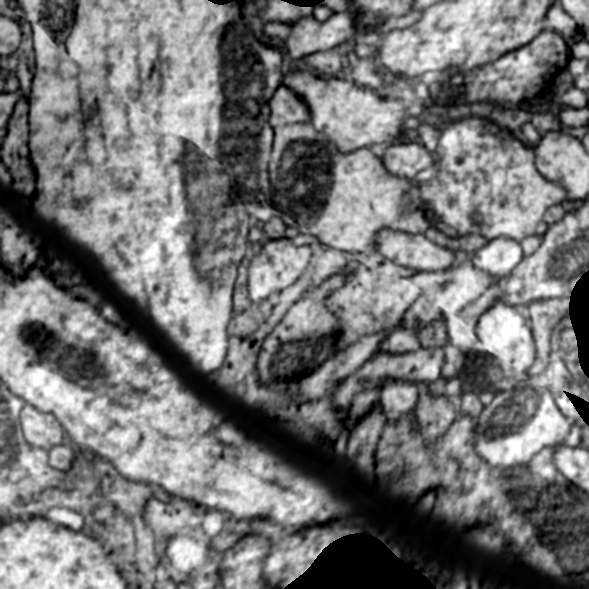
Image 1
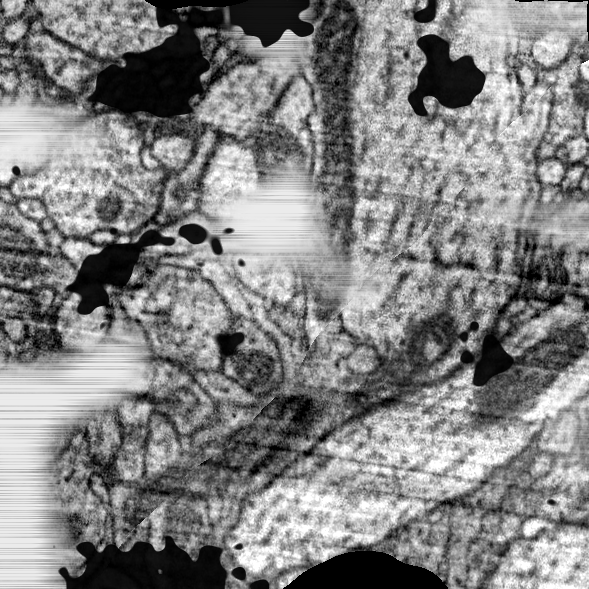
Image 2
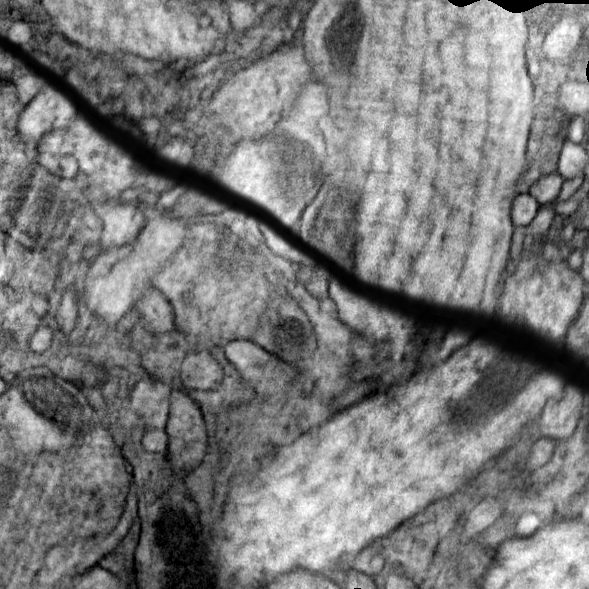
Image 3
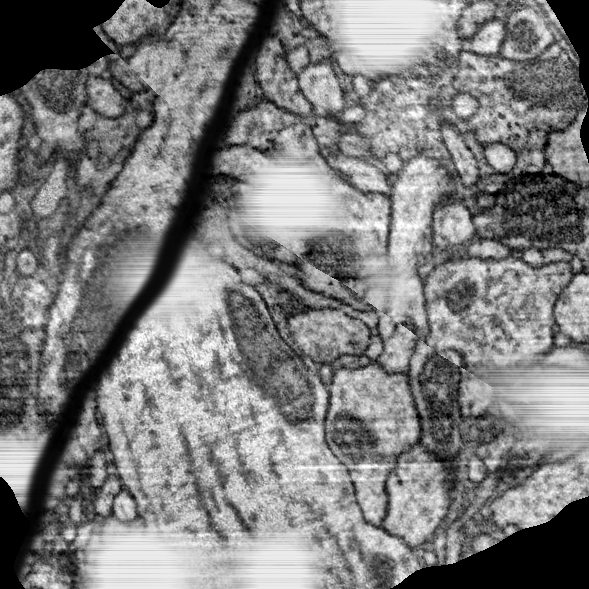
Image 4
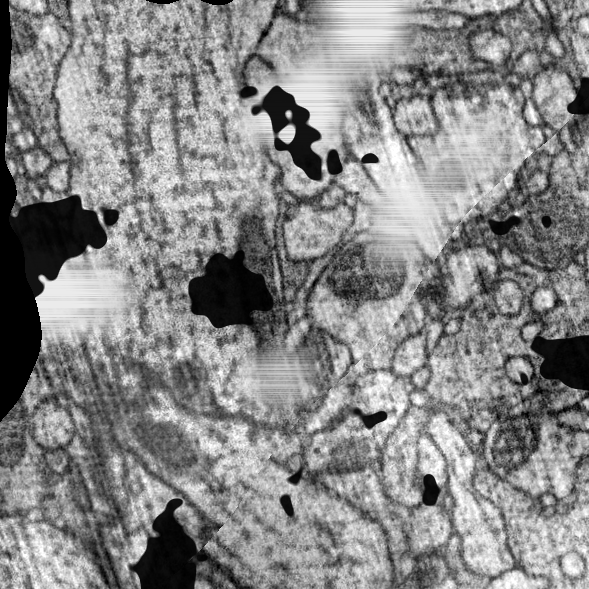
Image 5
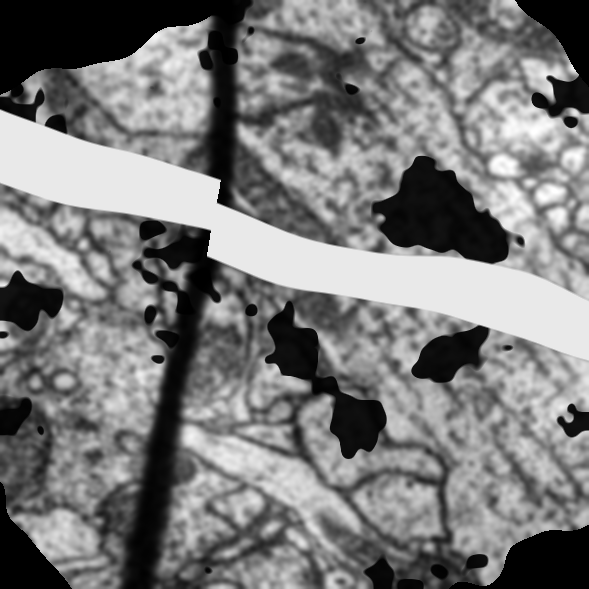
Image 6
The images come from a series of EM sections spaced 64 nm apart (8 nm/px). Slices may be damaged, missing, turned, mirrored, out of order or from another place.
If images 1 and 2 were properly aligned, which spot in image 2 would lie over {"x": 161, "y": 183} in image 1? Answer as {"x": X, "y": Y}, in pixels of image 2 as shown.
{"x": 379, "y": 188}

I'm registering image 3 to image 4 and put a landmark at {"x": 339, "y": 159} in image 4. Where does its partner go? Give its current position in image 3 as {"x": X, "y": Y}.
{"x": 172, "y": 341}

